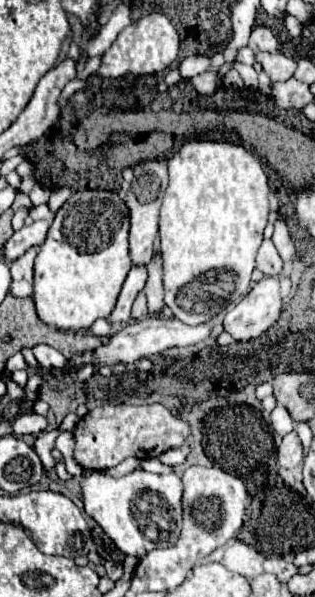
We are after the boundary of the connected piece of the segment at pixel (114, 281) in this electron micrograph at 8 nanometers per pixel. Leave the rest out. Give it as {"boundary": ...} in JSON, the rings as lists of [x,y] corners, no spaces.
{"boundary":[[[83,190],[75,192],[59,210],[47,232],[47,240],[41,246],[35,258],[35,294],[33,300],[37,304],[39,318],[55,326],[57,330],[87,330],[93,326],[97,318],[107,318],[117,302],[121,286],[131,270],[129,256],[129,216],[127,206],[119,198],[117,192],[107,190]]]}

